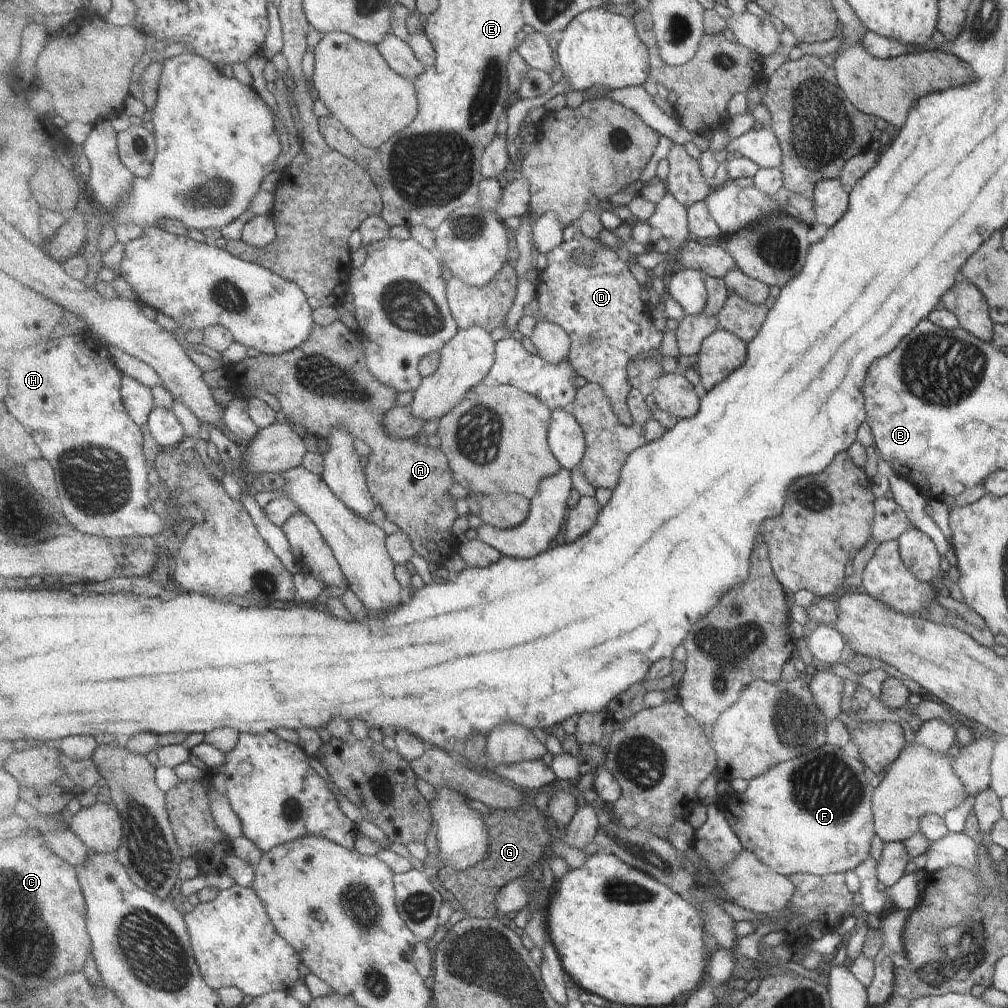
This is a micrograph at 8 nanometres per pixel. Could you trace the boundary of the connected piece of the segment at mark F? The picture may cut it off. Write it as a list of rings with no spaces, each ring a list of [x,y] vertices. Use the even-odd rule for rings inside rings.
[[[825,744],[819,747],[819,752],[807,752],[783,766],[777,766],[766,775],[754,778],[743,793],[728,794],[721,801],[722,809],[744,848],[754,852],[780,875],[789,878],[795,873],[818,877],[843,874],[854,871],[870,856],[869,843],[876,835],[870,807],[873,788],[868,777],[865,766],[859,760],[845,754],[839,747]]]

